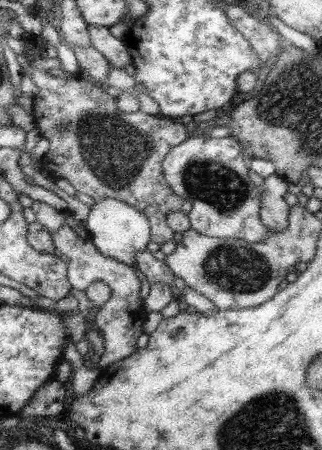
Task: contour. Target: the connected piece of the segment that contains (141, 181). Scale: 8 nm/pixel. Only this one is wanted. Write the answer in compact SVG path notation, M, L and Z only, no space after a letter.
M23 38L23 40L22 57L28 60L26 71L38 87L37 98L32 101L34 106L32 117L36 121L40 135L50 142L48 152L40 161L43 169L55 179L66 179L76 191L86 193L92 199L114 198L138 208L144 212L150 222L151 241L158 244L172 241L174 231L167 224L168 213L178 211L187 217L192 204L172 193L172 189L164 179L162 162L173 147L186 141L188 132L184 124L179 119L148 115L140 110L132 114L123 113L116 103L117 98L97 87L97 84L86 76L62 79L58 75L50 75L48 70L36 68L32 65L33 60L43 56L49 48L45 42L38 44L34 38Z

